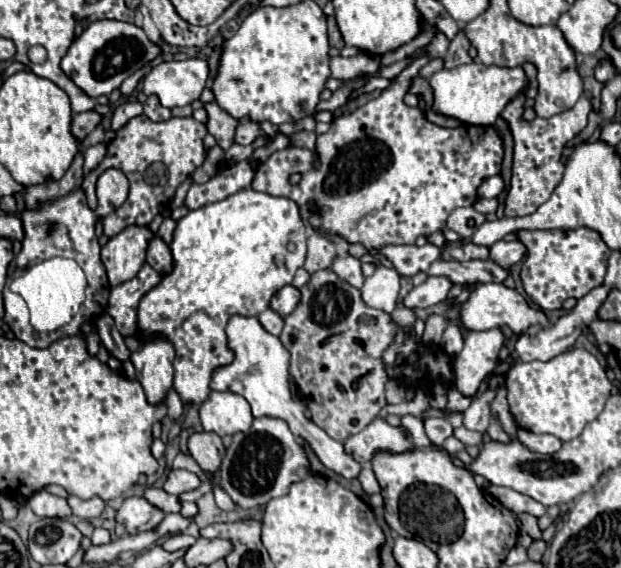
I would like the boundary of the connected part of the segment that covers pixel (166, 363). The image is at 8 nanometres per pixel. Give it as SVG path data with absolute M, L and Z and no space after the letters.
M149 336L141 342L141 348L131 354L131 362L137 370L137 380L145 388L151 404L161 404L173 386L173 344L163 336Z

